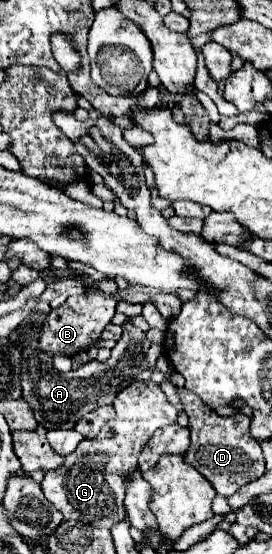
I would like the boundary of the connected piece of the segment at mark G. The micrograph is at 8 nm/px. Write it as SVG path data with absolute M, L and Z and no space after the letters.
M144 380L144 382L134 382L130 386L126 386L122 392L118 392L118 396L112 402L116 416L112 420L108 420L104 424L104 428L100 430L100 434L96 438L84 440L76 452L72 452L70 456L66 456L62 468L50 470L46 472L44 480L40 482L40 488L44 492L44 496L48 498L48 502L52 502L62 514L64 520L80 520L84 524L92 524L96 528L112 528L116 522L126 518L126 510L124 510L124 492L128 486L126 476L134 470L138 470L138 454L142 450L142 446L150 440L150 436L166 424L174 424L178 420L178 410L168 402L166 394L160 390L160 386L152 380Z

